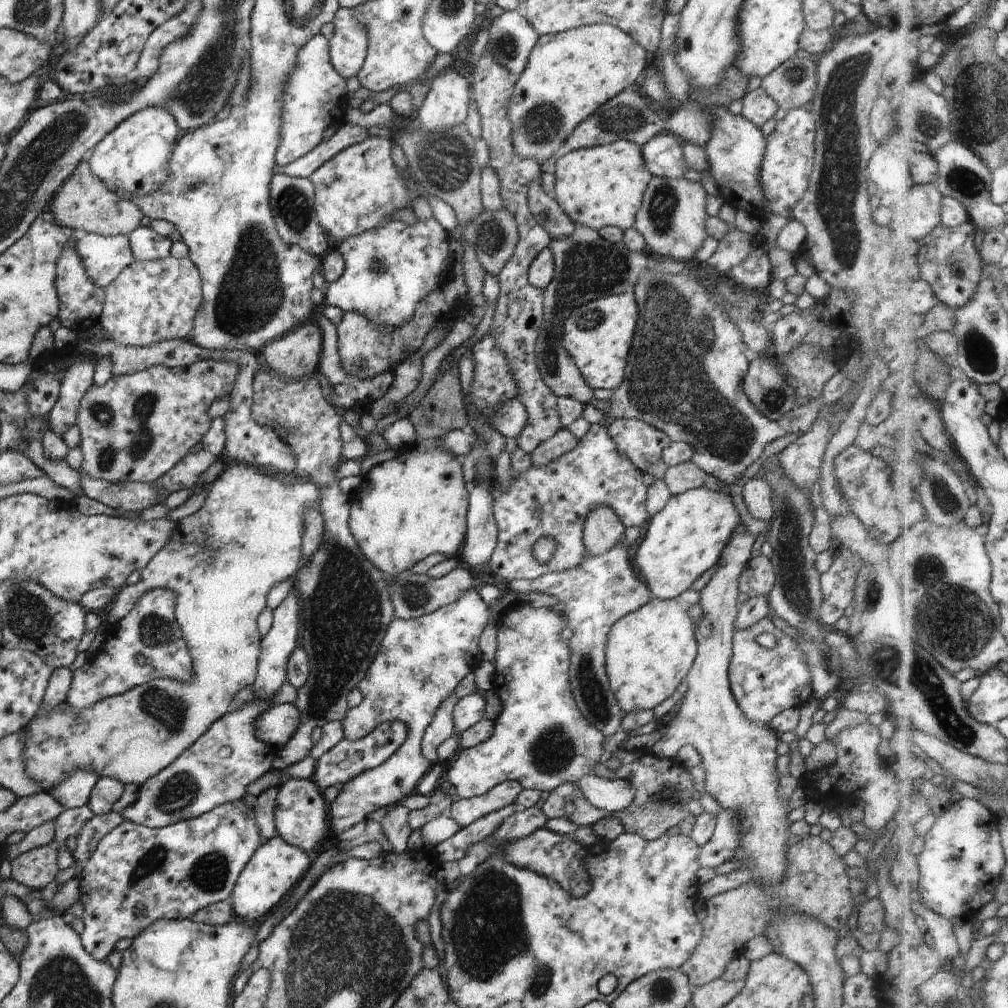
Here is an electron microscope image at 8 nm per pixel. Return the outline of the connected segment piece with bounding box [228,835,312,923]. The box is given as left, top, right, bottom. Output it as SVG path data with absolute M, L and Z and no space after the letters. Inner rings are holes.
M276 835L262 842L237 876L228 898L236 917L246 923L253 923L260 916L268 914L294 888L294 884L298 884L306 876L311 864L308 854L287 843L281 836Z

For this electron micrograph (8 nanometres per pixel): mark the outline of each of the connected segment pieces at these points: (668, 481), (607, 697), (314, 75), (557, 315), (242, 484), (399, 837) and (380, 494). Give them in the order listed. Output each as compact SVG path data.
M691 460L666 469L664 484L673 495L679 495L690 489L702 487L711 491L720 491L722 483L713 476L700 470Z
M620 541L603 555L595 557L587 552L582 564L572 570L550 573L534 580L514 579L506 589L516 595L531 592L556 595L559 600L557 610L562 614L565 626L572 630L572 637L567 645L571 652L569 681L573 699L583 718L605 737L622 730L621 720L625 715L616 702L607 677L607 634L619 618L648 604L652 596L651 590L636 578L634 570L630 568L632 557L628 555L629 550Z
M320 33L306 41L298 51L283 97L282 140L275 156L276 164L280 167L308 154L323 141L326 128L334 124L341 125L345 120L347 80L332 66L329 50L329 40Z
M575 224L575 233L568 239L552 239L549 244L555 260L555 277L543 290L543 305L545 306L544 320L536 341L535 359L543 378L544 384L557 396L573 398L584 406L590 404L593 390L586 384L580 369L576 366L574 359L566 352L563 345L563 322L570 313L579 306L593 301L597 298L624 293L631 290L640 272L644 270L651 261L650 255L632 252L623 242L611 243L603 239L597 230Z
M244 463L234 464L227 470L223 470L221 475L211 483L210 490L207 492L205 503L194 514L184 517L176 522L174 530L168 539L168 542L159 550L154 558L142 569L140 581L133 585L124 585L117 591L115 600L112 603L112 608L108 612L107 620L110 622L107 626L115 625L119 620L134 608L135 604L147 592L154 589L168 589L173 590L176 594L175 602L175 619L178 626L182 629L185 636L191 657L193 658L193 676L189 681L181 683L173 681L172 679L152 679L147 683L131 688L119 695L103 698L92 706L87 706L82 709L75 709L66 701L55 706L51 711L42 709L35 714L35 717L30 720L26 726L25 736L25 751L22 751L22 760L26 764L26 774L31 778L39 788L45 793L49 793L54 787L65 781L75 769L83 771L90 771L97 774L99 779L108 777L116 779L123 785L128 783L144 784L146 780L151 779L155 774L164 770L179 754L182 754L189 746L198 740L218 719L221 719L228 710L230 710L230 703L234 700L234 696L254 684L257 677L257 666L259 663L259 656L261 651L261 634L257 631L258 615L267 607L266 595L272 588L273 584L282 582L286 579L294 579L297 570L304 564L304 556L302 554L302 533L303 520L302 515L306 507L314 507L318 509L319 504L319 488L312 481L305 480L302 484L294 484L293 486L286 486L271 476L266 476L259 472L255 467L246 465Z
M398 804L388 808L389 812L380 823L383 833L390 844L394 853L402 854L406 853L408 846L406 845L408 838L413 830L408 826L408 815L410 809L408 807Z
M415 446L408 449L409 451L401 451L400 456L389 461L384 461L370 469L368 474L365 474L365 479L362 481L361 488L350 491L350 512L349 512L349 529L352 536L356 539L360 550L364 556L378 570L388 573L391 577L395 577L404 571L409 571L417 562L420 562L427 556L442 553L447 557L458 557L461 552L461 546L464 542L464 537L467 531L467 508L469 505L469 492L466 490L465 480L463 477L462 458L444 451L443 449L430 449L428 452L417 451Z

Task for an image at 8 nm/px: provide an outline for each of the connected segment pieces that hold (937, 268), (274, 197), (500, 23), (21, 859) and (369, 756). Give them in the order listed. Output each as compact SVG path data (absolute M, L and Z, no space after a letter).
M972 222L959 227L942 223L922 240L919 252L923 278L932 283L940 302L955 308L962 308L976 294L984 274L982 254L976 246L976 226Z
M276 173L270 183L270 206L275 227L280 238L286 243L299 246L303 251L320 257L333 243L318 222L315 205L315 186L308 177L291 177Z
M522 10L504 11L489 22L487 50L517 77L526 68L530 53L540 36L525 19Z
M49 844L19 854L11 861L11 878L32 891L41 891L56 878L57 850Z
M400 721L380 723L370 734L357 741L342 739L334 748L325 752L315 762L315 769L310 779L320 788L330 788L334 784L346 784L350 779L356 778L364 771L372 770L386 762L403 746L407 737L407 726Z

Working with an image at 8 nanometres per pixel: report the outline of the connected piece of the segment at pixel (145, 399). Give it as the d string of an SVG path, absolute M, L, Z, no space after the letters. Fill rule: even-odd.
M198 361L185 367L167 367L164 365L154 365L145 369L134 371L130 374L112 375L111 378L102 386L92 385L82 395L79 402L75 425L79 428L81 436L79 447L83 452L83 462L80 471L90 475L92 478L105 480L108 482L135 482L135 483L151 483L163 474L166 474L177 462L182 460L183 456L188 454L188 450L192 446L196 446L208 430L212 419L208 417L208 409L212 402L219 396L232 393L233 384L240 368L237 364L226 361Z

